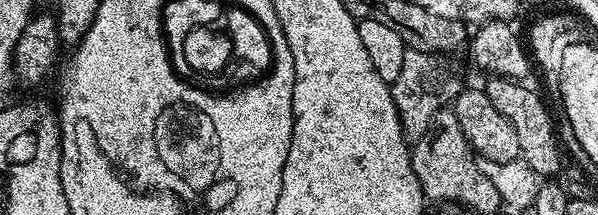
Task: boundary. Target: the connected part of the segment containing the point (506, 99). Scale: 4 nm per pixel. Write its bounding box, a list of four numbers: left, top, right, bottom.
[483,76,561,176]

